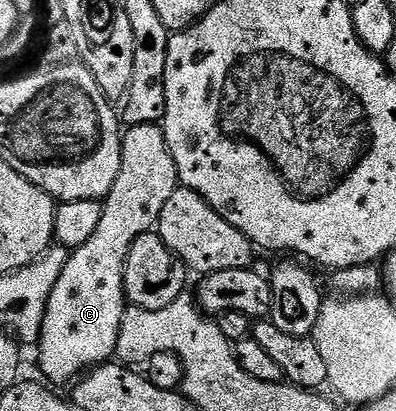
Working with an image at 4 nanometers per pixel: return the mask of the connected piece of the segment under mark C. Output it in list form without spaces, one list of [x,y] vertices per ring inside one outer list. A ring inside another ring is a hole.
[[[160,124],[131,125],[123,133],[120,145],[122,166],[118,170],[118,178],[114,178],[110,194],[102,201],[102,216],[98,226],[82,246],[71,249],[66,266],[62,274],[58,274],[58,282],[54,282],[50,298],[46,302],[38,349],[40,348],[40,368],[45,376],[43,379],[53,380],[48,381],[53,385],[64,384],[67,380],[75,381],[92,369],[109,363],[116,356],[118,334],[126,311],[124,267],[130,254],[130,246],[134,246],[134,238],[153,231],[159,225],[162,206],[166,206],[170,194],[174,194],[178,187],[174,158],[166,146],[164,129]]]

